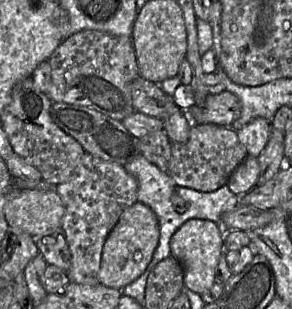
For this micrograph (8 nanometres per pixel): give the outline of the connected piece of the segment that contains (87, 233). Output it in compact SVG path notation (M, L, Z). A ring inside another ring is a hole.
M85 152L72 176L56 185L55 191L65 207L61 230L71 254L70 268L66 272L68 280L96 285L104 242L121 214L137 202L137 180L123 166Z

